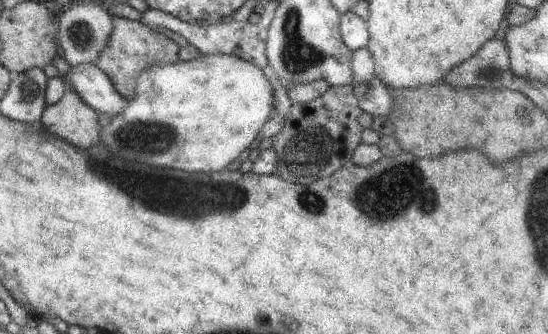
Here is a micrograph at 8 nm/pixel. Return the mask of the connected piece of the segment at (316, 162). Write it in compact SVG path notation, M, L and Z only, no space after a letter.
M353 84L329 85L323 94L306 103L291 103L289 110L283 116L281 130L272 136L273 142L269 147L276 154L276 163L281 166L283 160L287 166L287 178L283 178L284 181L306 185L312 180L329 176L334 170L350 162L353 149L360 143L360 132L362 131L356 120L361 112L356 106L358 100L353 96L352 90Z

